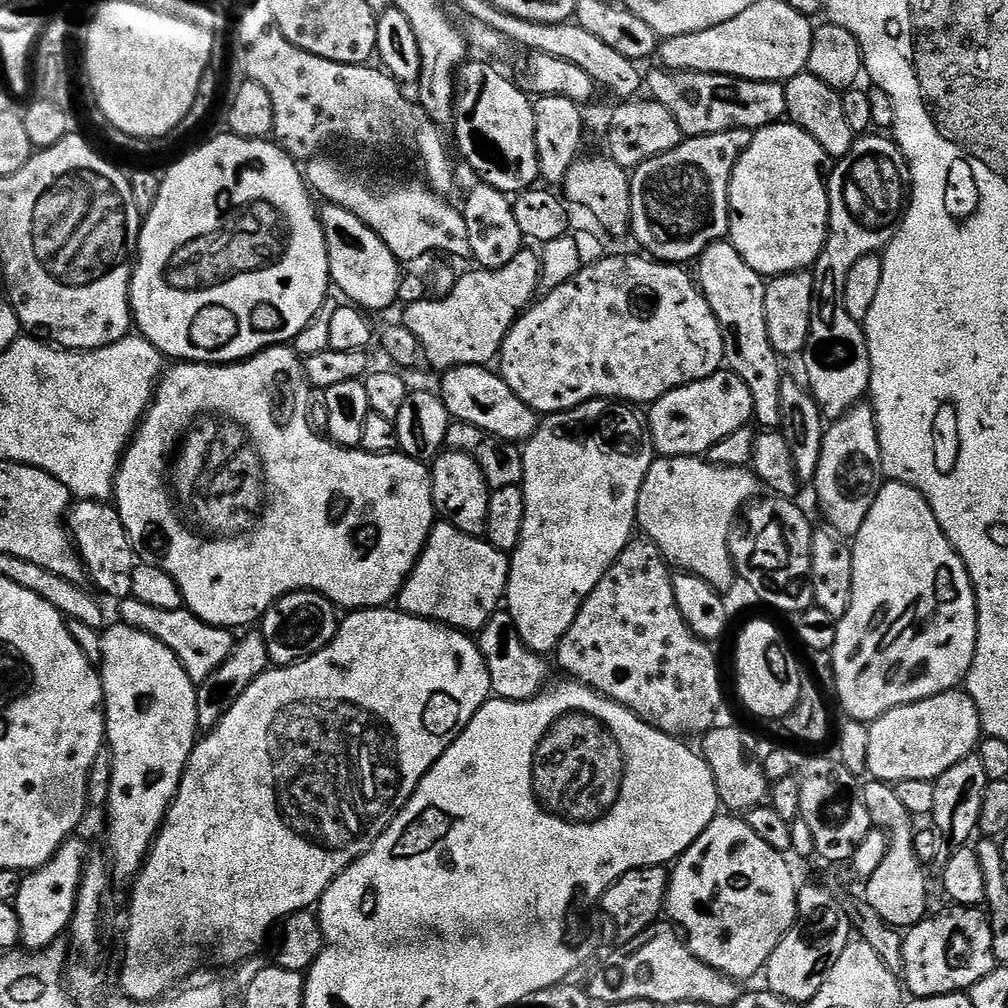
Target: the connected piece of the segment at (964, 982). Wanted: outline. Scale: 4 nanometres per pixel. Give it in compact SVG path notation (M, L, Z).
M979 907L951 909L941 916L929 915L907 929L904 936L904 970L902 984L912 998L945 996L951 992L967 992L998 965L992 945L992 926Z

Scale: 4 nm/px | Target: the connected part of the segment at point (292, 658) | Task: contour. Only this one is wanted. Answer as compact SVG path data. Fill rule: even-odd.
M291 592L284 596L263 618L262 635L268 647L268 658L273 665L299 664L318 654L332 643L338 627L337 609L332 601L319 592Z

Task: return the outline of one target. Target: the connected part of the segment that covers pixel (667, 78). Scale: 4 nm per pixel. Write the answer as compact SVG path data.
M663 66L657 69L657 72L647 73L647 95L674 114L674 122L678 122L685 137L709 136L734 130L753 133L758 128L781 123L788 115L786 90L779 80L743 80L722 74L670 72Z

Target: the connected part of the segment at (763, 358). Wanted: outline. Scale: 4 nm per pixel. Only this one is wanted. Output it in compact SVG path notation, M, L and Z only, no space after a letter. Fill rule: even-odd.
M731 242L712 244L695 261L694 267L696 267L694 276L698 281L700 292L706 298L714 318L718 318L718 326L722 330L724 364L727 371L738 374L738 378L742 378L742 382L746 382L752 399L752 414L755 423L760 423L759 427L764 430L779 429L782 422L782 382L786 378L786 372L780 369L782 357L774 350L774 346L770 342L770 330L766 326L766 290L768 285L765 277L758 275L746 263L742 254L738 254L738 250Z

